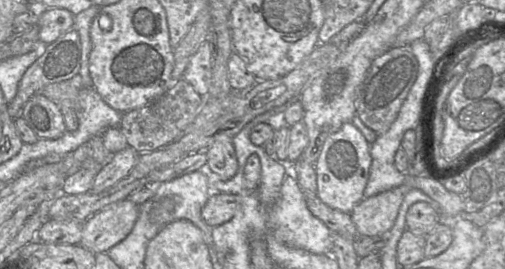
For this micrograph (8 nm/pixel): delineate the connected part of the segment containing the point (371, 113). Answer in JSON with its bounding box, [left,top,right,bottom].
[356,46,418,135]

